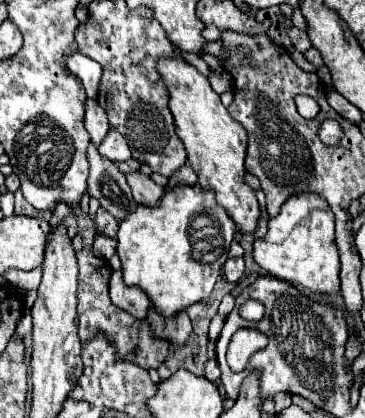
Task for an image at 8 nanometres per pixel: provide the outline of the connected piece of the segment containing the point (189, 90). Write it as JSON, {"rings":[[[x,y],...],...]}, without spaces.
{"rings":[[[166,58],[166,62],[158,62],[158,70],[168,86],[170,110],[176,120],[176,134],[186,146],[188,164],[198,174],[198,186],[202,190],[214,192],[216,202],[228,210],[236,230],[242,234],[256,232],[260,206],[254,190],[244,182],[244,160],[248,148],[246,130],[230,116],[228,108],[220,102],[220,96],[212,90],[208,78],[202,76],[184,58]]]}

